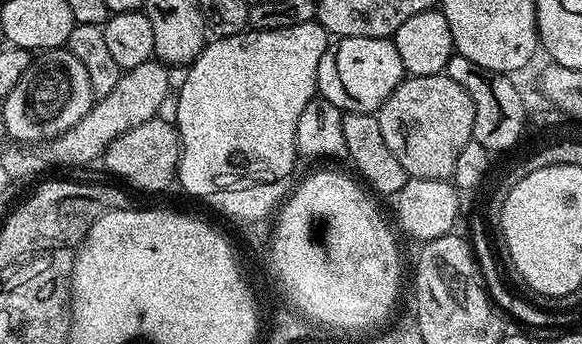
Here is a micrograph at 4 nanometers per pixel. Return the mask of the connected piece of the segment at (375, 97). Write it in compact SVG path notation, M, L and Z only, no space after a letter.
M340 38L331 41L320 60L317 93L343 114L374 114L405 77L400 52L390 38Z

